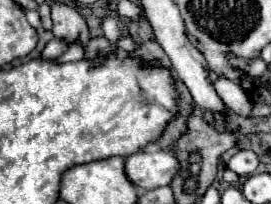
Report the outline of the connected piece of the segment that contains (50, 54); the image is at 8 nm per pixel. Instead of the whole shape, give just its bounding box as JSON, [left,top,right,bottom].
[41,38,69,60]

